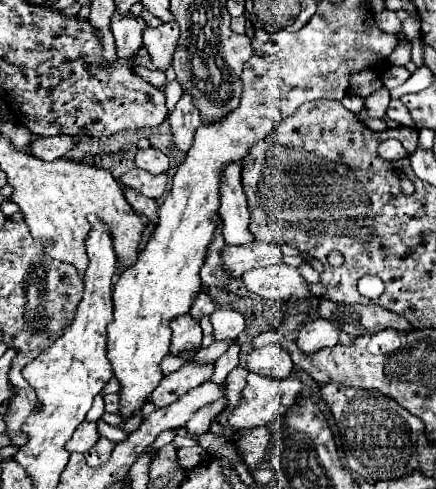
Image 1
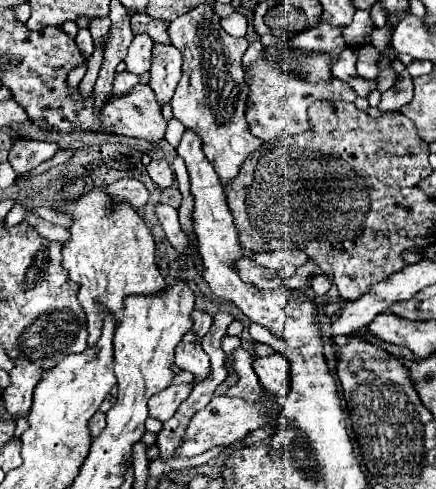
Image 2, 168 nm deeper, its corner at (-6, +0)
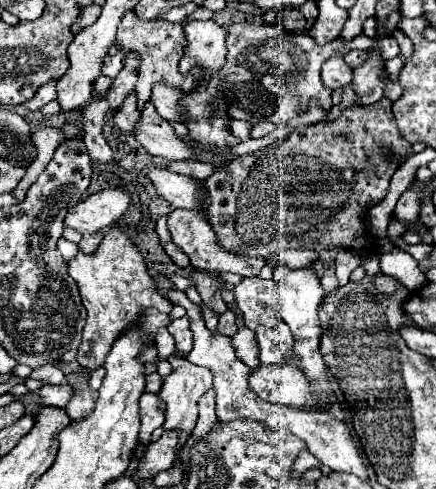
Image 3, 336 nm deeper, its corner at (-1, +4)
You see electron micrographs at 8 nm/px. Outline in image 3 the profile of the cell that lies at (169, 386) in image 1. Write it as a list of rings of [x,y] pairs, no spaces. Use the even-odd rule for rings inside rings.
[[[142,394],[140,396],[140,420],[142,420],[142,426],[140,426],[140,434],[138,434],[138,446],[142,444],[150,444],[150,436],[156,428],[162,426],[162,420],[164,420],[164,404],[162,400],[158,400],[156,394]]]

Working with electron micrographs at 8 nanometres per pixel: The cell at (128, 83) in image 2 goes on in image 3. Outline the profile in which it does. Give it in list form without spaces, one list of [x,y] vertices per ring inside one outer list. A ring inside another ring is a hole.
[[[133,92],[127,96],[122,106],[116,110],[114,114],[114,123],[123,132],[134,134],[135,125],[140,117],[140,112],[137,107],[137,96]]]

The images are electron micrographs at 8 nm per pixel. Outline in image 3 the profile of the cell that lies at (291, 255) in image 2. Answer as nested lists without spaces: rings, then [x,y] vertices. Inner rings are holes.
[[[300,248],[300,250],[288,250],[278,254],[278,262],[286,264],[290,268],[308,268],[318,260],[318,254],[314,248]]]

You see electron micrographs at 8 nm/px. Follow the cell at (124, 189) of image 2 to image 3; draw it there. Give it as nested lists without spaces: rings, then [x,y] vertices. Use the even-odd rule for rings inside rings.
[[[108,188],[88,196],[84,202],[70,208],[64,218],[64,226],[90,236],[112,222],[116,222],[130,204],[130,196],[120,188]]]

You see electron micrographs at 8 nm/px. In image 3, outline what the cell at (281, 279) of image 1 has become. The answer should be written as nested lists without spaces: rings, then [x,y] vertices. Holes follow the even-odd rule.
[[[172,210],[168,214],[168,232],[172,236],[172,242],[190,258],[194,268],[204,268],[204,270],[212,270],[212,272],[234,272],[240,276],[256,276],[260,272],[260,268],[264,266],[264,260],[258,258],[244,258],[244,256],[234,256],[232,252],[222,252],[222,248],[218,248],[216,244],[216,236],[214,230],[210,228],[206,216],[198,210]]]

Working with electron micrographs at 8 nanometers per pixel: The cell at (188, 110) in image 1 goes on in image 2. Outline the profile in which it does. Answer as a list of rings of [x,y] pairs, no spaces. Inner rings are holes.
[[[185,130],[183,138],[177,146],[177,154],[187,164],[187,172],[189,172],[189,180],[191,180],[191,194],[195,198],[193,224],[195,224],[195,234],[199,240],[199,254],[201,254],[201,262],[203,262],[201,276],[205,278],[205,282],[209,284],[213,294],[217,294],[225,300],[231,300],[233,304],[237,304],[241,308],[241,312],[249,320],[269,328],[275,336],[281,336],[281,330],[285,324],[285,306],[291,296],[289,288],[283,286],[273,292],[259,292],[255,286],[251,286],[239,278],[237,268],[235,268],[235,262],[243,258],[243,246],[239,242],[239,232],[235,228],[231,210],[227,206],[225,192],[219,184],[219,176],[215,174],[211,162],[207,160],[207,156],[203,152],[203,142],[195,130]]]

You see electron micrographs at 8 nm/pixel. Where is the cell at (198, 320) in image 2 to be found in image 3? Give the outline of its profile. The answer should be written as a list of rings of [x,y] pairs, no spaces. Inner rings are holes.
[[[184,318],[174,320],[168,326],[168,332],[174,338],[174,356],[186,356],[192,350],[192,332],[190,332],[190,322]]]

